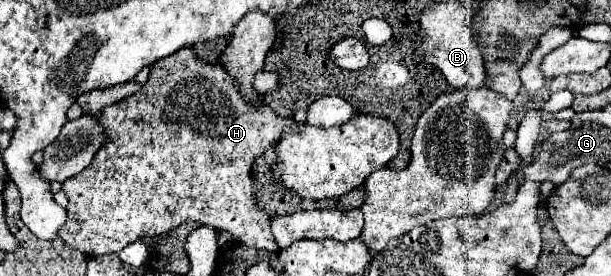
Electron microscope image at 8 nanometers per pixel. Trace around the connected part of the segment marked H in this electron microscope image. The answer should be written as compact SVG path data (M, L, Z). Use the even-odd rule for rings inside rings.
M180 48L180 52L152 64L148 82L140 92L122 104L104 108L98 122L104 128L106 142L88 168L62 184L68 196L68 220L58 236L68 246L88 256L102 256L120 252L138 238L158 236L186 220L194 220L230 232L240 244L268 252L280 250L272 236L268 216L256 206L250 172L256 156L266 152L270 144L276 144L292 124L280 124L280 116L272 108L252 110L224 68L204 64L192 48Z

